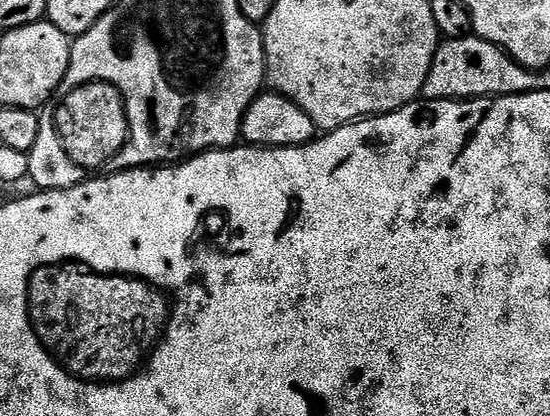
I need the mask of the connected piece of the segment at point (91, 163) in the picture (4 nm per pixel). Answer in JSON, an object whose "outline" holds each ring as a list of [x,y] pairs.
{"outline":[[[92,84],[79,86],[71,93],[62,95],[61,100],[48,107],[51,111],[52,139],[59,142],[60,149],[64,151],[68,161],[79,170],[91,170],[87,172],[99,172],[119,157],[122,148],[128,140],[127,110],[123,106],[123,95],[113,86]]]}

